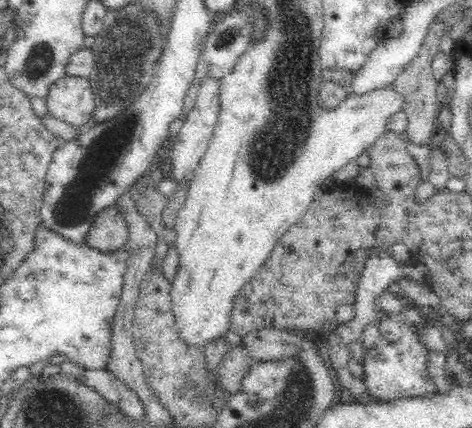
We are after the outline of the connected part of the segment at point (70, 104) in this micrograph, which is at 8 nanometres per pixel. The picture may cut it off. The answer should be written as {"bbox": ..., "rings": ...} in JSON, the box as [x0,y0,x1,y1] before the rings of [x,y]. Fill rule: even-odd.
{"bbox":[46,76,94,130],"rings":[[[66,76],[50,88],[46,98],[49,114],[74,130],[86,129],[94,120],[94,89],[86,78]]]}

